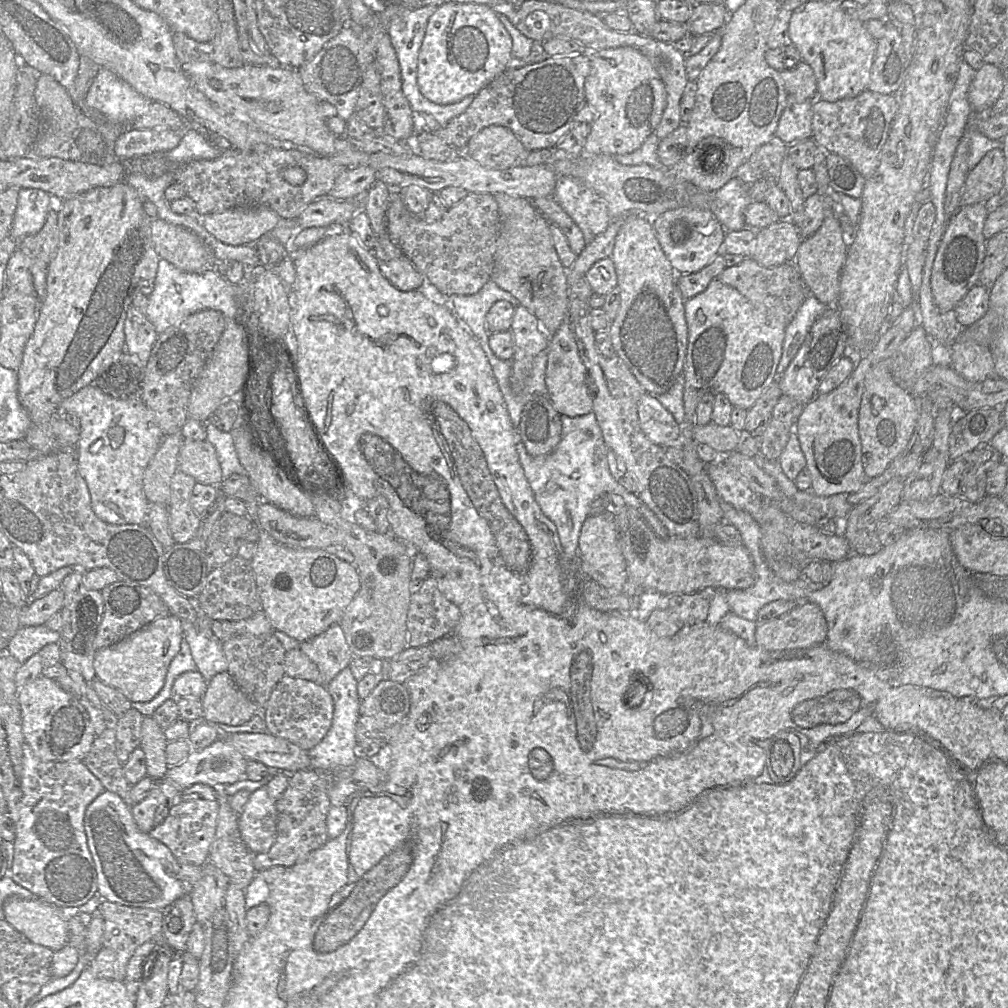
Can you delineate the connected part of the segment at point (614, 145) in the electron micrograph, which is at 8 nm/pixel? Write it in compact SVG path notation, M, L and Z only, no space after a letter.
M631 47L588 52L590 73L584 83L586 103L594 112L583 154L610 156L629 154L655 132L666 107L666 90L649 59Z

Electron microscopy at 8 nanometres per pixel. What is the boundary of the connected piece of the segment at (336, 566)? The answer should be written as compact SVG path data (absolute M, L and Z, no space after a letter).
M259 529L256 551L250 560L257 591L272 627L299 642L310 640L333 624L339 623L344 610L360 589L360 577L355 566L324 549L293 548L277 542L265 530Z

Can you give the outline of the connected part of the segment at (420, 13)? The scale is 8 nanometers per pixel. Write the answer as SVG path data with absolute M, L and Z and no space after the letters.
M426 5L415 10L404 10L400 15L391 20L386 31L398 59L402 92L409 102L412 111L415 115L423 113L431 115L438 122L440 128L443 128L450 120L466 111L475 95L469 95L453 104L438 105L426 99L419 90L417 84L418 52L424 37L428 19L435 12L437 7L438 6L434 5Z

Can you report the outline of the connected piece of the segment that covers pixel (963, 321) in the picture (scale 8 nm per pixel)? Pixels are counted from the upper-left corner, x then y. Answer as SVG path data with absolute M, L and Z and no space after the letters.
M977 283L957 303L953 311L958 323L965 328L978 321L989 309L989 289Z

